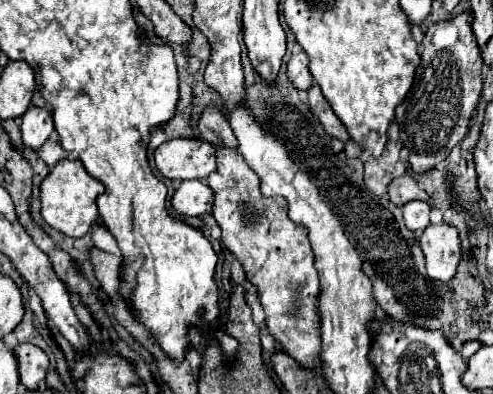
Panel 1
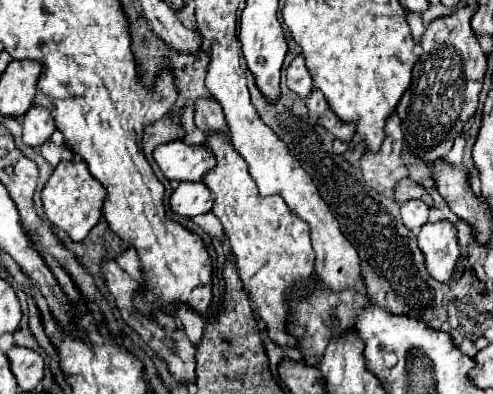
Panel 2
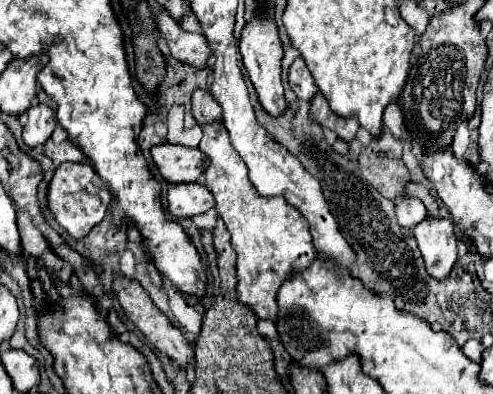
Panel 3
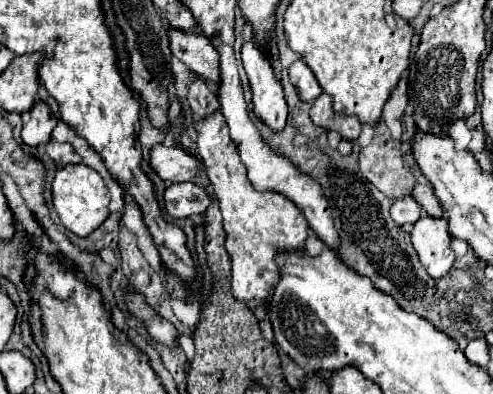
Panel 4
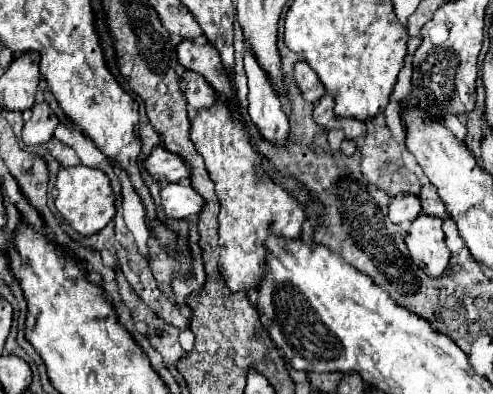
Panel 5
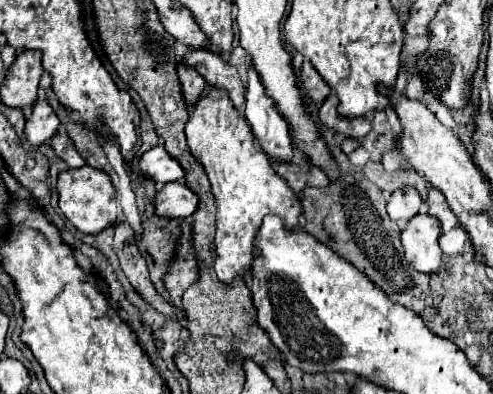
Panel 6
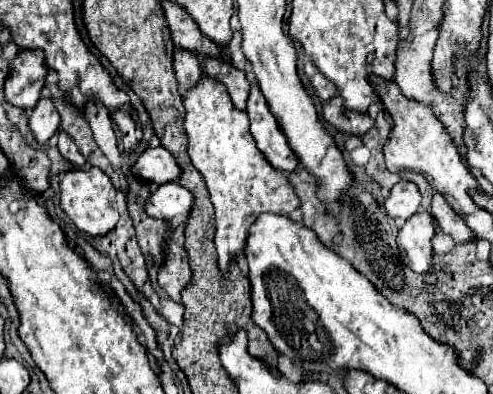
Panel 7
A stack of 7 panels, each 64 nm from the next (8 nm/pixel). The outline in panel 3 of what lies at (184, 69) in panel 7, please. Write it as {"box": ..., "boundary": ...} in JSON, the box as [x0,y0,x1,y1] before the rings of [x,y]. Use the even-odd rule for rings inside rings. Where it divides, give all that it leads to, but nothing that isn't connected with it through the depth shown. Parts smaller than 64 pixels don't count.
{"box":[192,90,222,126],"boundary":[[[196,90],[192,96],[192,116],[196,118],[198,126],[206,126],[222,120],[222,108],[208,90]]]}

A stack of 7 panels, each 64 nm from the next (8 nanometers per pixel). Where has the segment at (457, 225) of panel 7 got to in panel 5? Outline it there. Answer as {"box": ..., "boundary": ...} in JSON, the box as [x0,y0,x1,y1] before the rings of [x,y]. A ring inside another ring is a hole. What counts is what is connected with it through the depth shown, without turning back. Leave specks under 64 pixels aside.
{"box":[420,184,448,218],"boundary":[[[424,184],[420,190],[420,202],[422,202],[422,212],[428,216],[438,216],[438,218],[446,218],[448,212],[444,208],[444,204],[440,202],[440,196],[436,192],[436,188],[432,188],[432,184]]]}

